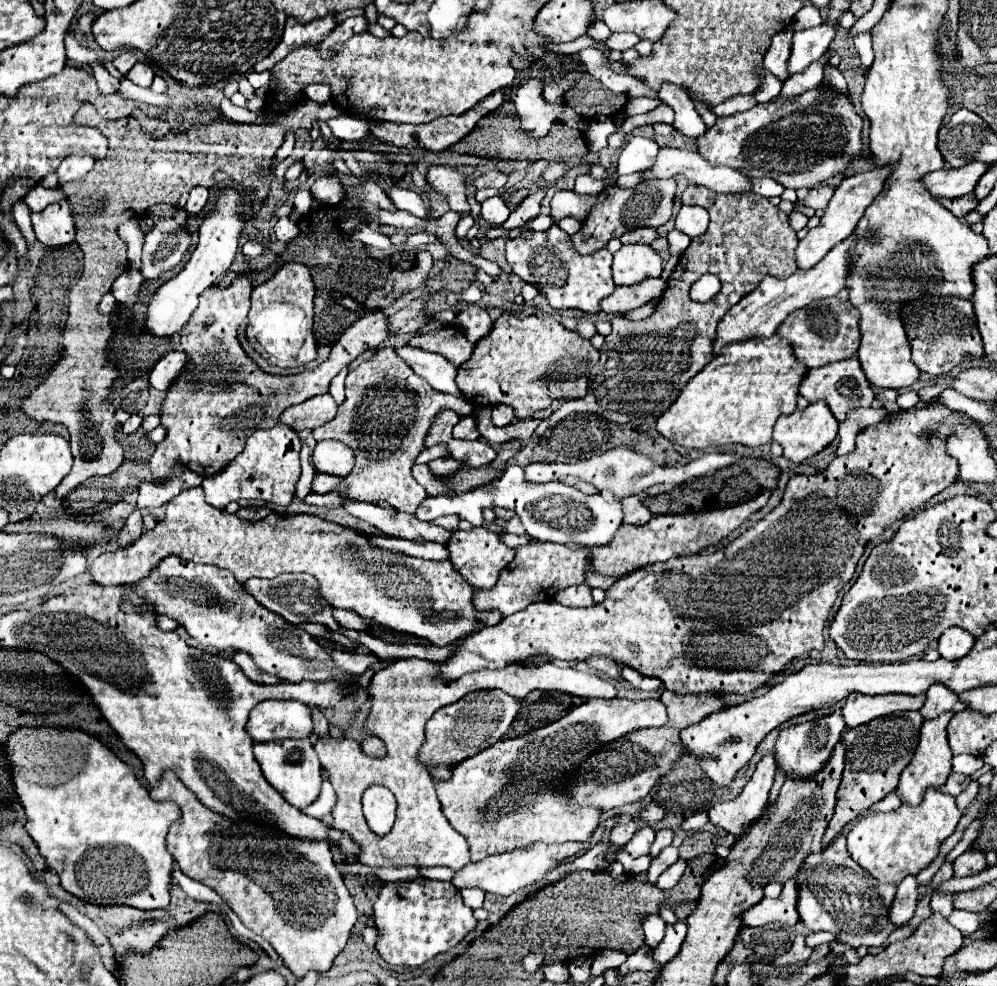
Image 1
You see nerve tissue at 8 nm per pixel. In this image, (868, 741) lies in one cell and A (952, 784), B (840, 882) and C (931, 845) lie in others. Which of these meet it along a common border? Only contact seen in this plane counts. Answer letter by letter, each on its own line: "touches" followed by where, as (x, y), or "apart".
A: apart
B: touches (832, 840)
C: touches (851, 821)

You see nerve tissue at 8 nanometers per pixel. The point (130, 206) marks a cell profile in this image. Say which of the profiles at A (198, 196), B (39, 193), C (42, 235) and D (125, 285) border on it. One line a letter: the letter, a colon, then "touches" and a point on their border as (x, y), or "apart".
A: touches (191, 189)
B: touches (64, 192)
C: touches (73, 218)
D: touches (116, 278)

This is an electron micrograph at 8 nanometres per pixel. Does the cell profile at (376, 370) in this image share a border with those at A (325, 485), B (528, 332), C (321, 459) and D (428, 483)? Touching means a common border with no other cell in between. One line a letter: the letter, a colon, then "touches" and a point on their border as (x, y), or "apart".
A: touches (329, 491)
B: touches (467, 400)
C: touches (347, 446)
D: touches (417, 480)

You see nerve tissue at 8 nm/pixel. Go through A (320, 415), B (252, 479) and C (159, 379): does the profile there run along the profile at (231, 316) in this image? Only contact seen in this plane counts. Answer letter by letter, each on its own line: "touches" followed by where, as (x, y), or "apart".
A: touches (299, 403)
B: touches (241, 451)
C: touches (182, 369)

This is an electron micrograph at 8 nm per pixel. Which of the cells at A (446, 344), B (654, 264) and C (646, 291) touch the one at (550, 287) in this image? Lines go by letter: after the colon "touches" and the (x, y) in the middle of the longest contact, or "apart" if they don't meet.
A: apart
B: touches (612, 270)
C: touches (605, 296)

